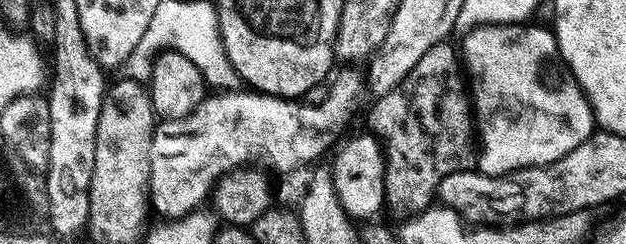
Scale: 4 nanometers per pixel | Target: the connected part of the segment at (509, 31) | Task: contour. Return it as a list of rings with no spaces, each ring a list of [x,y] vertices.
[[[524,22],[507,23],[501,26],[483,24],[464,32],[462,39],[465,40],[462,41],[461,47],[459,43],[459,51],[463,56],[464,66],[467,68],[467,87],[471,92],[471,107],[475,112],[475,131],[479,136],[476,170],[482,171],[485,175],[508,176],[510,171],[521,171],[525,167],[546,167],[548,163],[554,163],[563,157],[567,157],[567,153],[571,153],[571,149],[583,145],[583,141],[587,141],[595,133],[593,110],[587,101],[587,97],[581,91],[581,86],[567,74],[567,68],[561,62],[561,54],[557,52],[557,38],[554,37],[548,26],[529,26]]]

